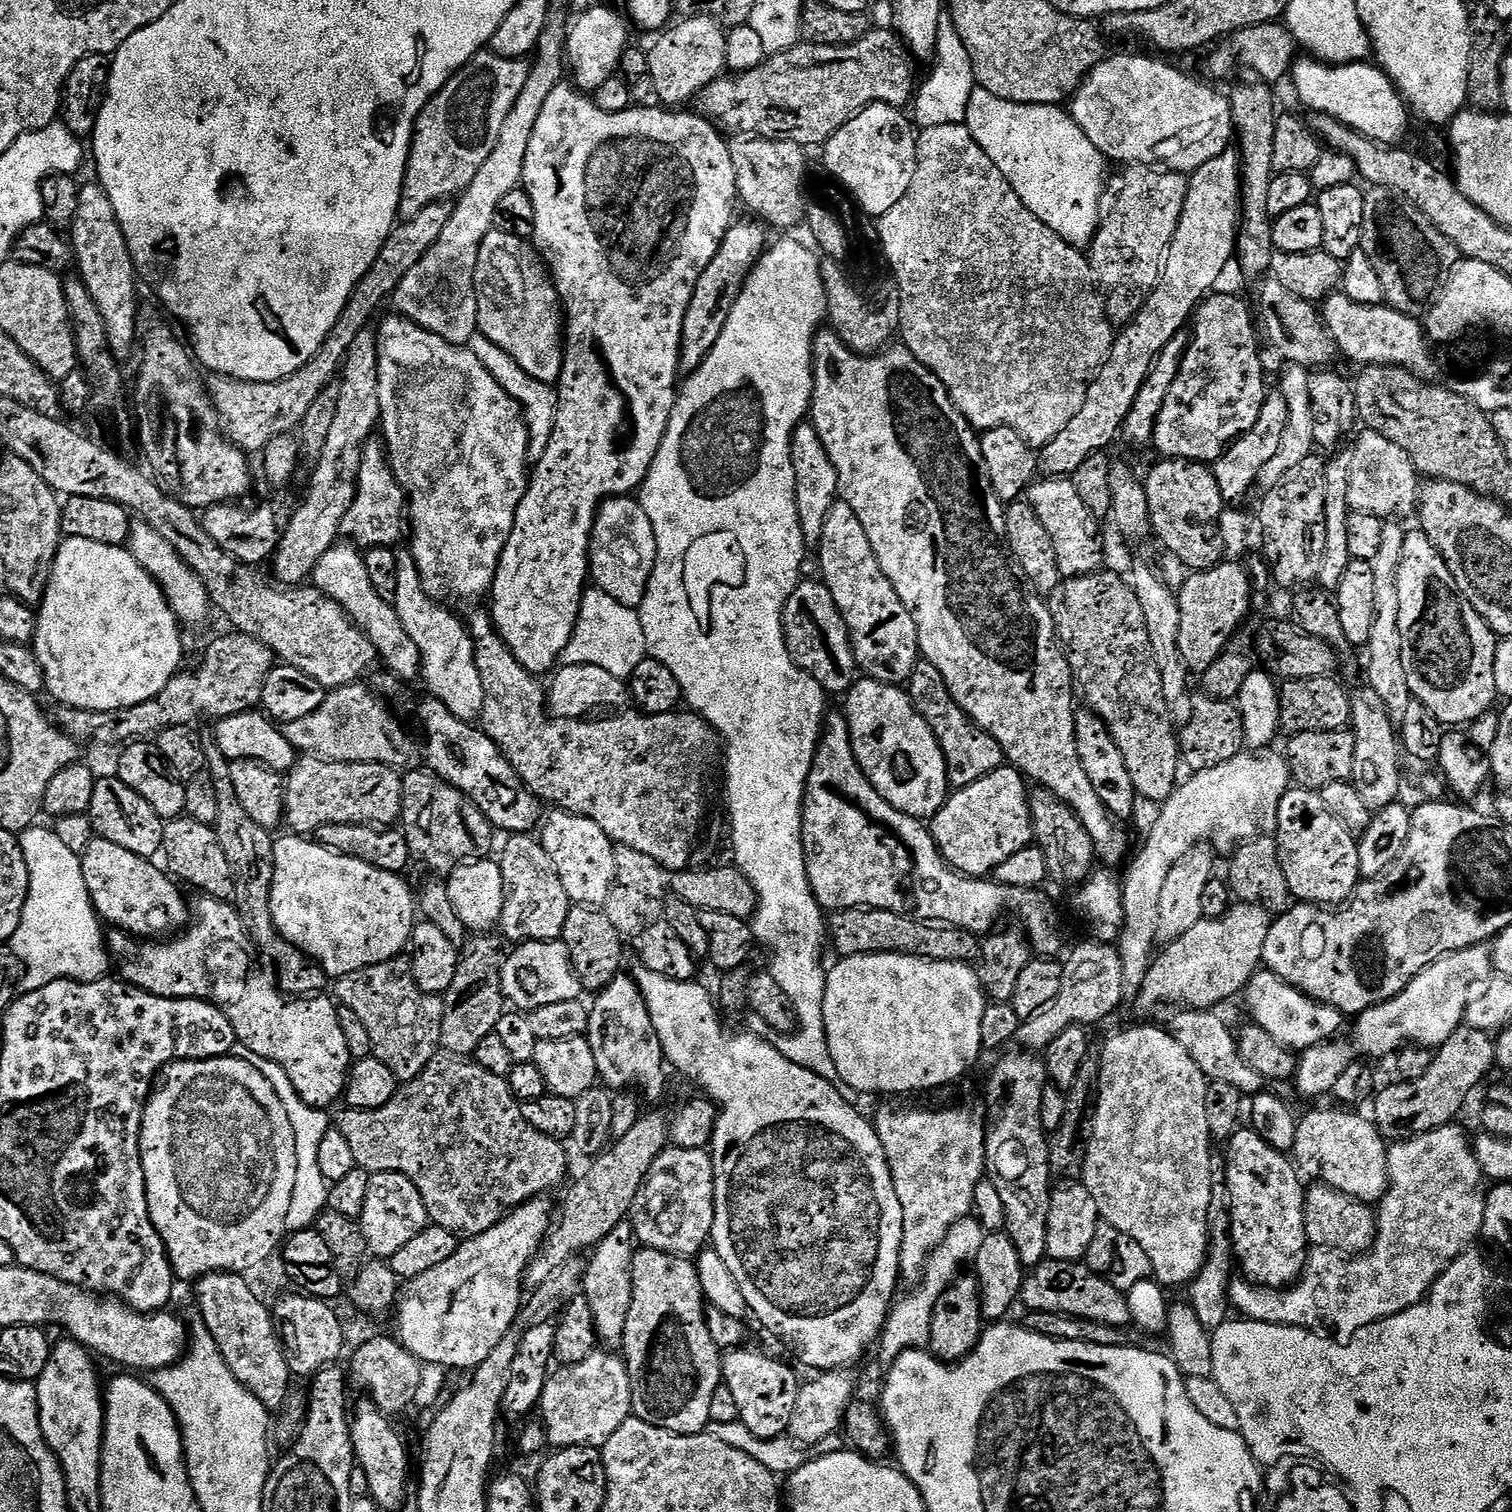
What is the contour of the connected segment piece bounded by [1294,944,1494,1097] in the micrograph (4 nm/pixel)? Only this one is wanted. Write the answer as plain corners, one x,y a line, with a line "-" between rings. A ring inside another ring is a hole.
1472,944
1439,958
1422,970
1394,998
1375,1004
1355,1017
1352,1044
1345,1038
1336,1038
1299,1053
1294,1077
1294,1088
1304,1096
1328,1096
1342,1070
1357,1059
1356,1052
1364,1056
1388,1056
1399,1053
1406,1044
1436,1050
1450,1038
1450,1034
1464,1024
1464,1011
1474,995
1474,989
1493,979
1493,949
1484,944

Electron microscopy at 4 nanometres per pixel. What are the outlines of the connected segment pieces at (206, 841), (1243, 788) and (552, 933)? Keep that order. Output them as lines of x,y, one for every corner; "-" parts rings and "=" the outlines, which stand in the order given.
178,816
164,825
164,846
162,856
168,859
166,868
177,881
197,888
200,894
213,900
231,901
236,894
234,874
230,870
230,861
218,834
211,824
194,822
189,816
=
1245,750
1230,758
1230,762
1222,762
1222,766
1193,772
1187,778
1185,784
1183,781
1170,798
1159,805
1157,812
1160,813
1140,853
1133,858
1128,874
1122,878
1124,923
1120,929
1118,951
1122,958
1124,994
1128,998
1134,998
1140,992
1152,965
1152,947
1157,947
1156,935
1160,926
1159,898
1174,864
1190,849
1205,842
1210,842
1217,853
1228,854
1245,840
1272,836
1278,826
1278,806
1293,783
1287,759
1283,755
1275,756
1272,750
1263,754
=
512,834
505,840
508,841
504,844
504,853
498,856
506,889
504,909
498,925
503,939
511,942
560,940
564,934
570,901
550,854
546,854
539,839
532,834

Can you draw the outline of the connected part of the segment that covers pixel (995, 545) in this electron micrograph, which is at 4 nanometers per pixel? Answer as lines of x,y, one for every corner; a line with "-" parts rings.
820,330
812,342
812,355
814,390
810,423
818,430
818,438
822,438
822,446
826,446
826,454
830,454
830,462
834,462
834,470
838,470
839,499
846,506
850,506
854,514
858,514
858,522
862,522
862,530
866,530
866,538
870,538
870,546
874,550
874,558
878,558
878,566
882,566
882,574
890,578
898,598
902,598
906,610
912,612
918,630
921,657
928,660
930,666
936,667
938,674
942,674
942,682
946,682
954,702
958,702
958,706
966,710
971,720
979,728
990,733
998,742
998,746
1002,746
1005,761
1019,772
1023,772
1029,781
1036,780
1032,782
1058,794
1058,798
1062,798
1078,814
1082,826
1086,826
1086,834
1090,834
1094,842
1097,861
1104,866
1118,863
1123,858
1128,844
1123,834
1116,829
1118,824
1112,813
1098,798
1098,792
1090,783
1088,775
1082,768
1082,760
1078,756
1075,745
1077,709
1072,708
1074,685
1068,658
1064,654
1064,649
1060,647
1060,641
1056,639
1056,623
1048,609
1047,599
1029,585
1022,566
1016,561
1016,555
1008,545
1004,517
1006,504
998,498
998,494
994,494
994,486
990,486
990,474
982,458
977,429
973,428
966,417
956,409
946,386
942,386
940,379
926,366
922,366
922,362
918,362
918,358
914,358
914,354
910,354
903,346
889,347
874,356
859,356
857,352
851,352
835,332

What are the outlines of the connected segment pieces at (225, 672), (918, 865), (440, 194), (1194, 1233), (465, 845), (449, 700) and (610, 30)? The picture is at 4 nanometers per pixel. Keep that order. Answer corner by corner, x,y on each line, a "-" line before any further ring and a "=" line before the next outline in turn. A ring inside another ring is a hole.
235,630
229,633
229,636
218,637
205,650
200,665
193,672
177,672
153,700
138,702
138,706
129,708
97,712
60,706
56,716
54,712
56,727
84,746
92,743
124,746
137,738
155,737
163,728
192,724
199,716
224,720
234,714
253,711
262,698
262,686
266,686
274,657
258,638
250,638
=
829,711
825,715
822,732
808,775
808,784
804,788
804,857
812,893
816,895
821,909
877,908
912,916
915,920
941,920
967,932
988,934
997,927
996,919
1003,914
1004,907
1008,907
1020,915
1024,923
1023,931
1033,953
1044,958
1061,955
1059,952
1064,944
1064,936
1060,933
1060,916
1056,913
1055,902
1044,890
1010,888
997,884
992,878
964,876
956,869
949,868
932,837
929,825
902,814
902,810
894,810
894,806
890,806
890,802
886,802
878,790
874,790
856,762
848,733
848,718
843,711
=
491,50
478,52
421,110
412,132
412,149
400,195
401,221
414,218
426,206
459,197
474,182
474,174
482,170
482,162
498,146
498,134
502,134
502,125
510,110
514,110
522,86
526,86
529,67
527,59
502,58
=
1163,1027
1160,1028
1128,1028
1125,1032
1120,1032
1117,1036
1112,1036
1104,1044
1104,1049
1099,1049
1100,1058
1100,1085
1099,1092
1096,1095
1094,1115
1091,1117
1093,1136
1089,1140
1088,1153
1086,1154
1085,1168
1082,1175
1082,1183
1086,1186
1086,1190
1090,1190
1090,1194
1094,1194
1094,1202
1098,1202
1098,1210
1103,1223
1114,1226
1114,1230
1122,1230
1122,1234
1130,1234
1130,1238
1134,1238
1134,1242
1138,1242
1138,1246
1142,1246
1142,1250
1146,1250
1146,1255
1150,1258
1150,1266
1152,1267
1153,1277
1158,1284
1171,1286
1171,1284
1187,1285
1191,1282
1203,1269
1203,1264
1207,1258
1208,1252
1208,1230
1207,1230
1207,1210
1210,1207
1211,1200
1211,1180
1210,1180
1210,1156
1214,1149
1214,1141
1210,1134
1210,1129
1206,1120
1206,1094
1209,1081
1202,1074
1202,1070
1198,1070
1198,1062
1194,1062
1194,1058
1190,1058
1190,1054
1186,1054
1186,1050
1182,1050
1182,1046
1178,1046
1178,1042
1174,1042
1174,1038
=
421,770
403,773
404,789
402,790
402,831
412,851
413,861
425,864
429,873
440,878
451,876
455,868
473,859
476,844
472,841
472,832
464,821
464,816
480,816
478,806
462,794
450,782
438,778
433,772
=
411,551
396,552
398,562
398,590
394,607
406,634
414,638
420,655
421,677
441,707
450,710
459,720
473,723
477,721
485,705
485,691
482,678
478,675
477,663
474,662
476,648
472,645
472,636
465,621
460,620
441,601
435,600
422,586
418,566
=
607,6
591,8
589,12
579,13
575,17
568,29
566,60
570,65
571,79
579,91
585,94
594,93
598,86
602,86
602,82
606,82
606,78
617,75
619,68
616,67
628,48
628,28
630,29
630,24
625,13
615,12

